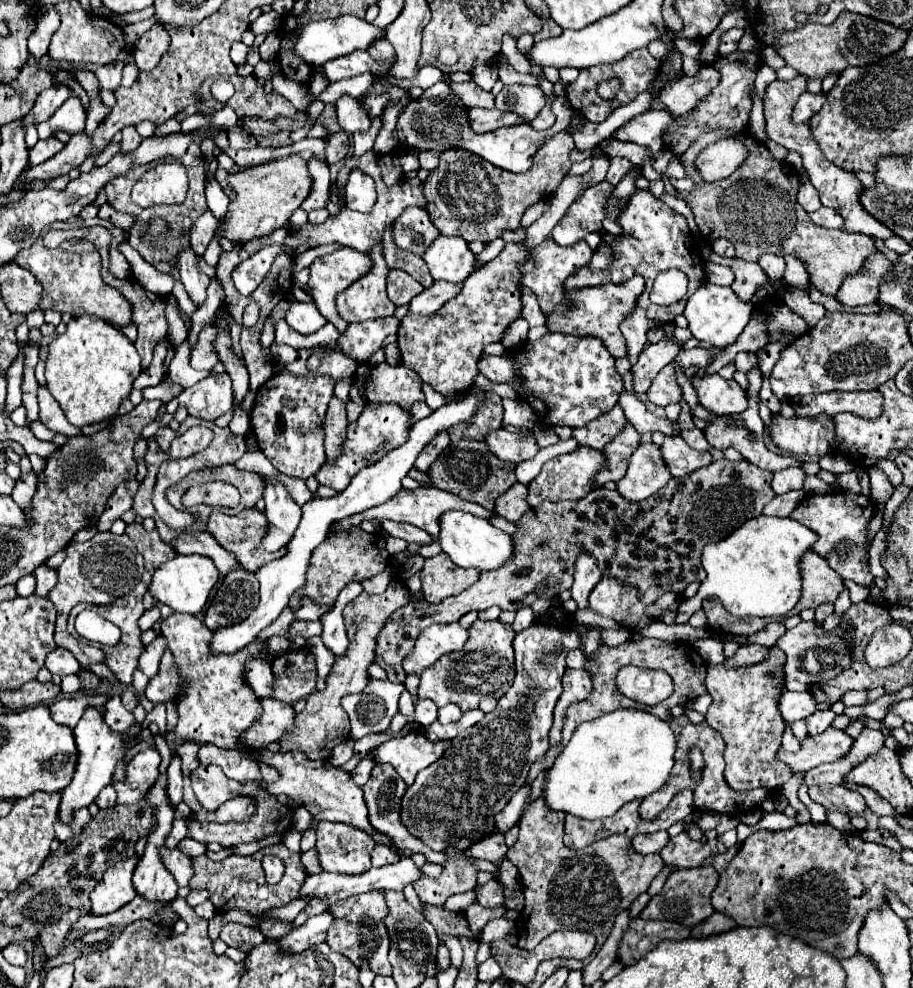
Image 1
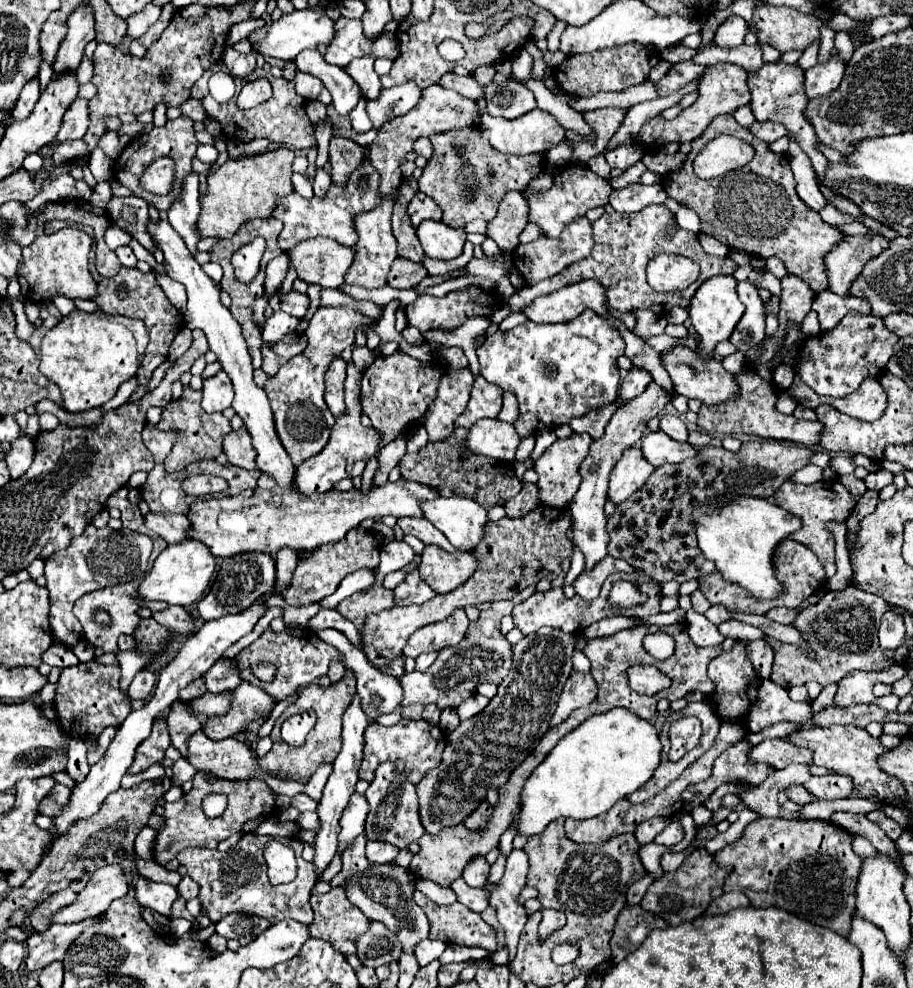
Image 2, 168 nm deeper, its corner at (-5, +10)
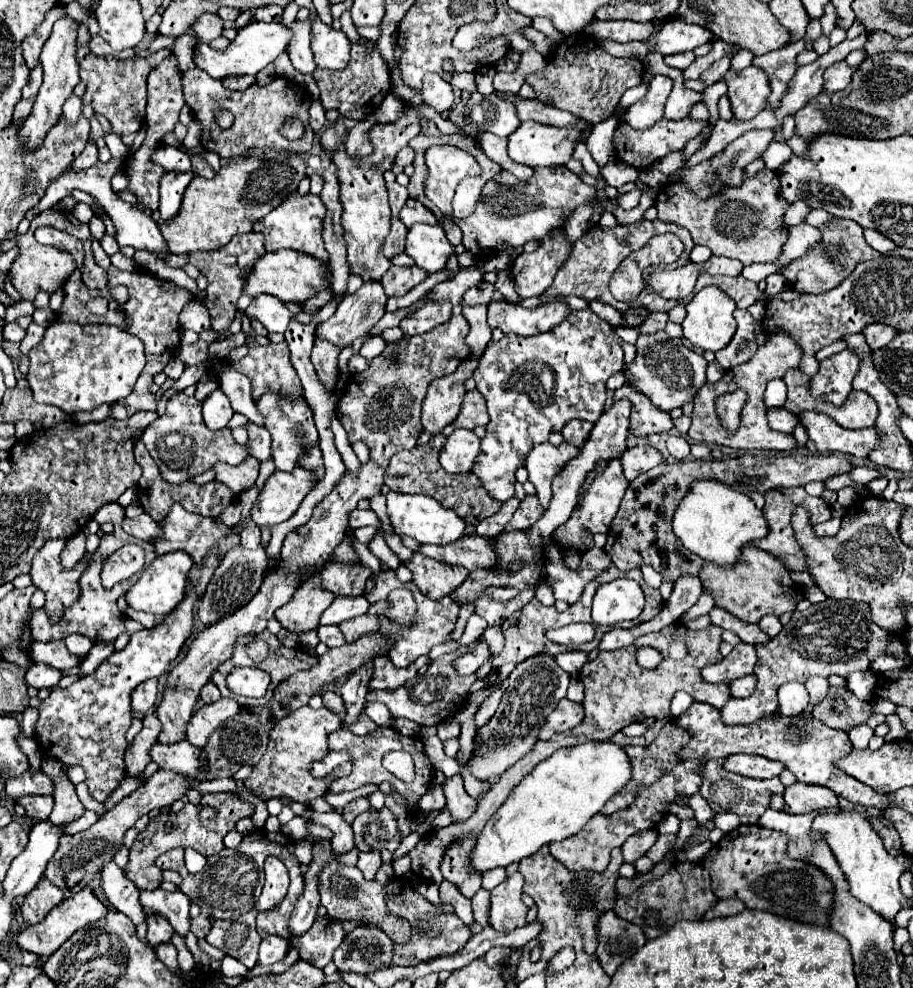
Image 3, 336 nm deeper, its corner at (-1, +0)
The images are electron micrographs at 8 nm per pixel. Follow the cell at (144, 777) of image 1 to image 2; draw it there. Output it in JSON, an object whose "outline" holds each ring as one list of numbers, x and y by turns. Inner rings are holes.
{"outline":[[159,716,159,718,155,718,155,726,151,730,151,736,147,740,143,740,135,750,135,760,129,768,131,774,143,772,149,766,157,764,165,756,165,750,169,744,171,744,171,740,167,734,167,720]]}

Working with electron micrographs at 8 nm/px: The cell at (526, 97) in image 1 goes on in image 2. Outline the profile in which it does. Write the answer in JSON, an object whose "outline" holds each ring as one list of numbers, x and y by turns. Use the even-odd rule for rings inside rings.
{"outline":[[489,82,485,86,485,112,491,116,501,116,507,120,515,120,533,108,537,108,535,96,531,90,517,82]]}

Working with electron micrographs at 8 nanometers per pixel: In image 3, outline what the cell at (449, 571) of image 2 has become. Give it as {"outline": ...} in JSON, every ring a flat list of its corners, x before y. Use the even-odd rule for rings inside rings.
{"outline":[[415,552,413,558,405,562,405,566,413,572,413,584,431,600,449,596,469,576,469,570,463,566,443,564,421,556,419,552]]}

